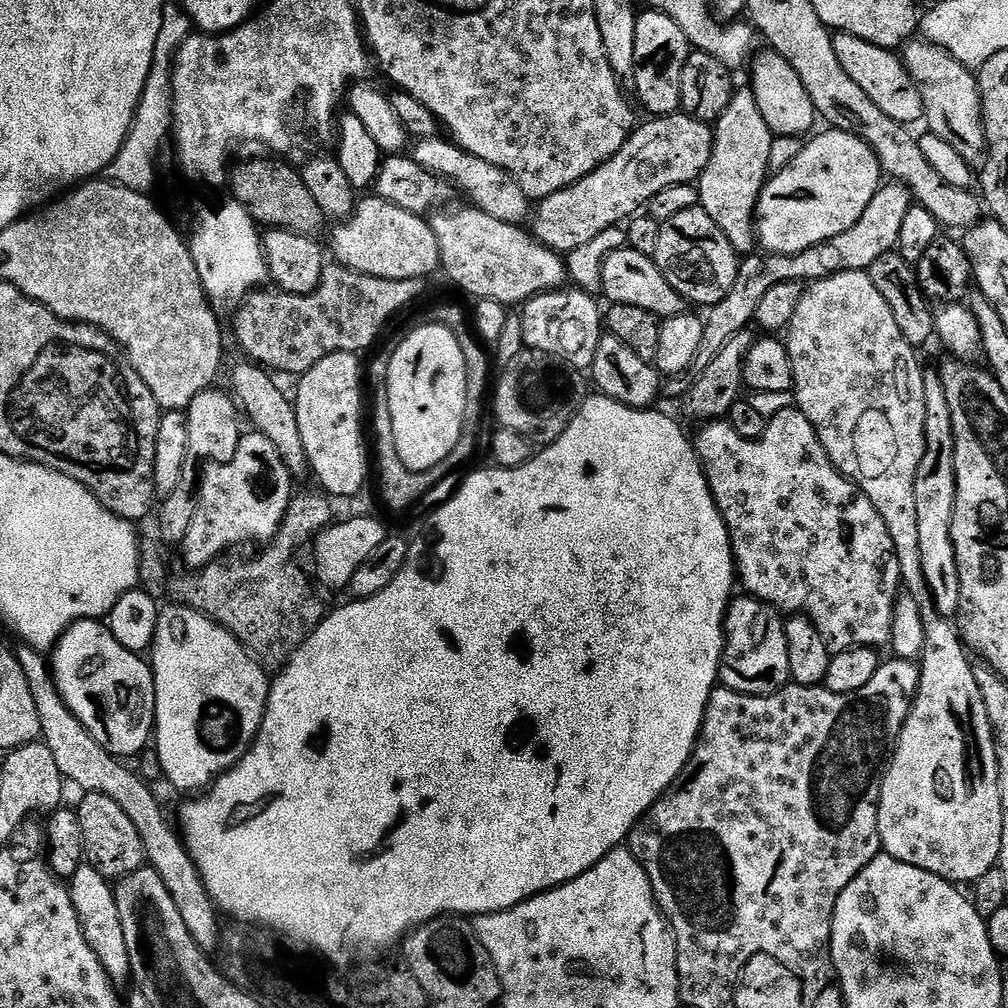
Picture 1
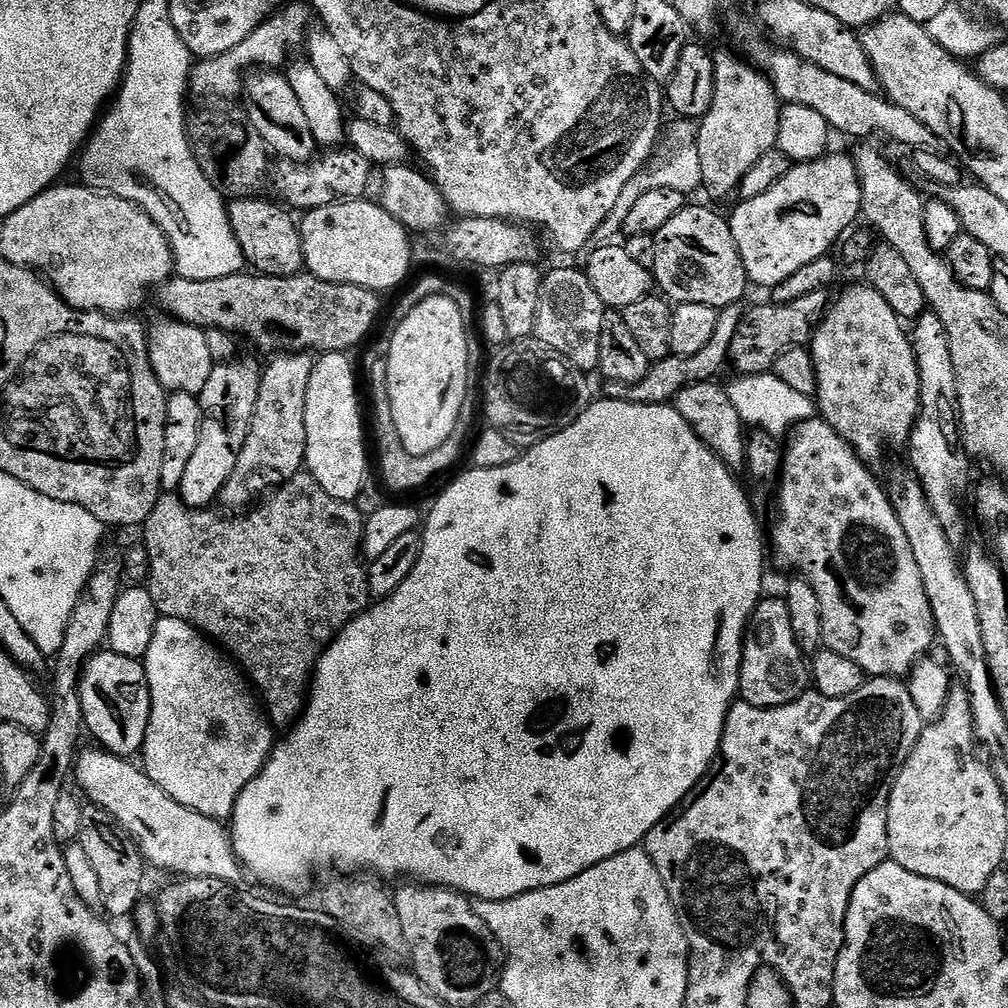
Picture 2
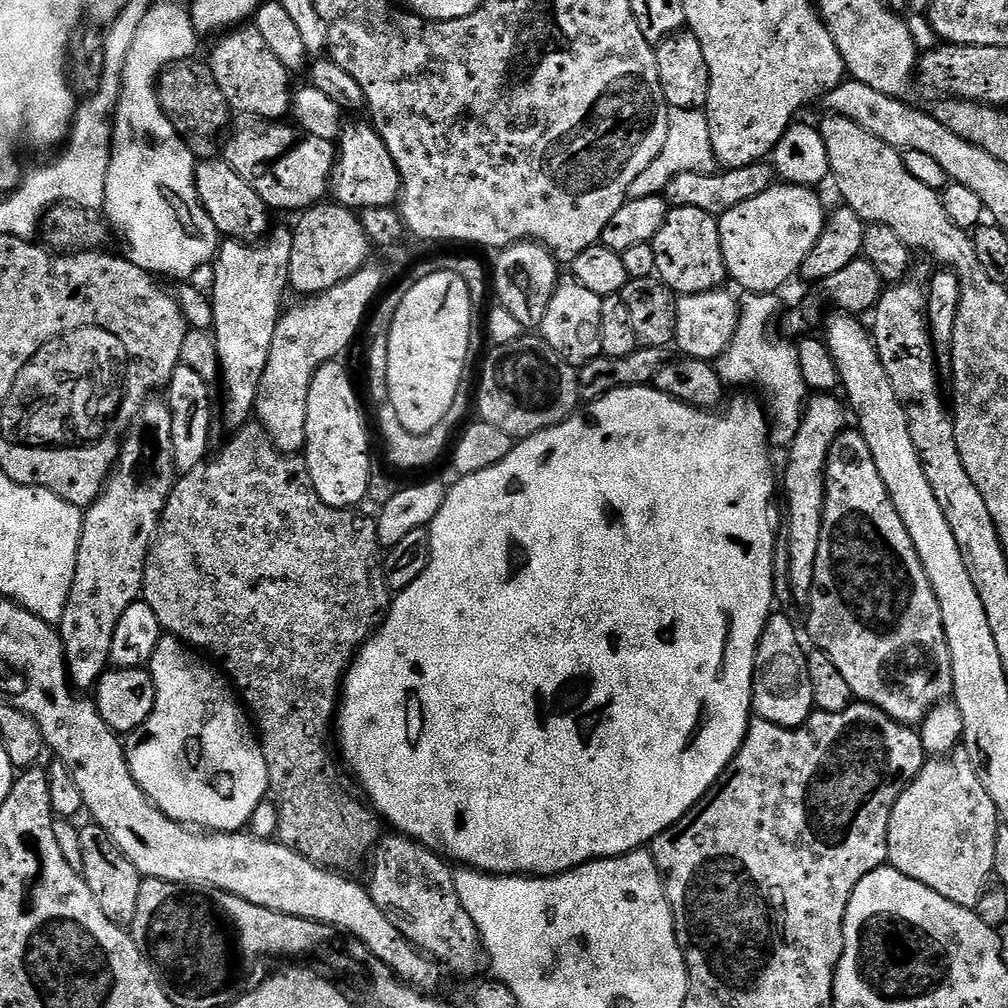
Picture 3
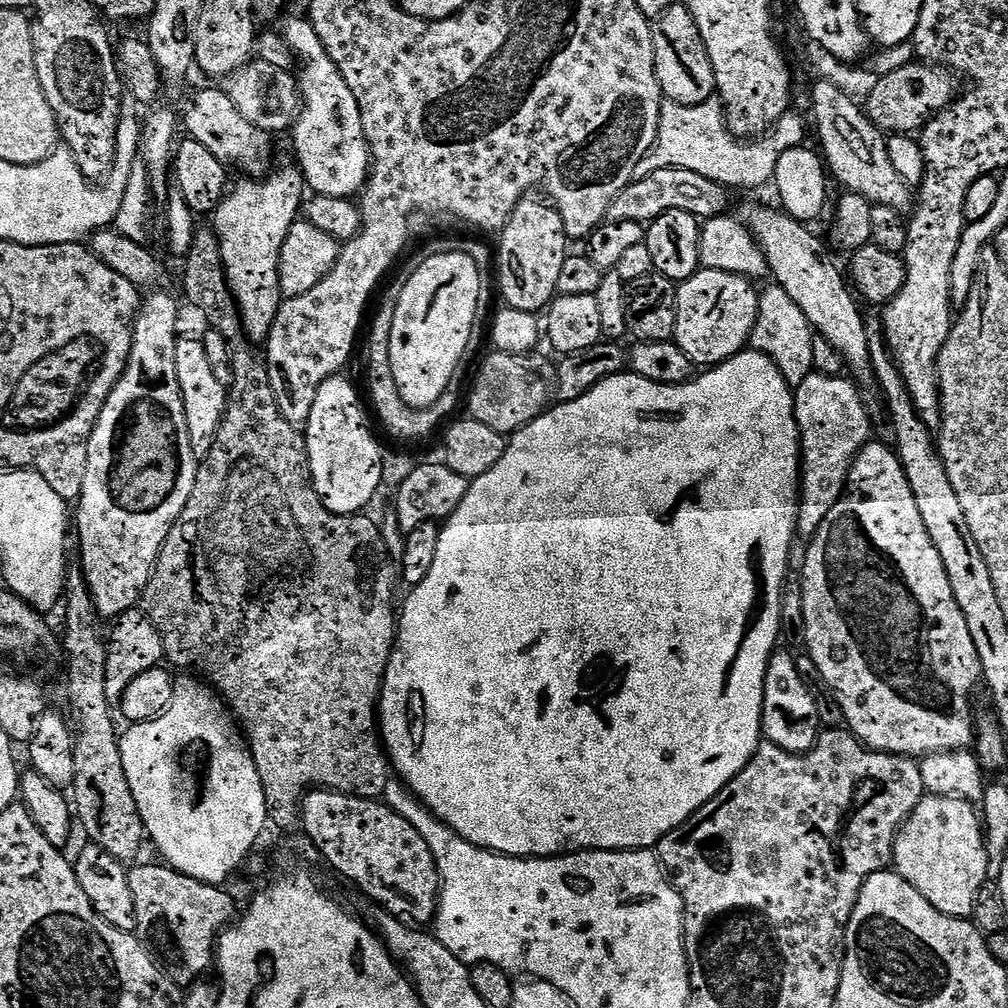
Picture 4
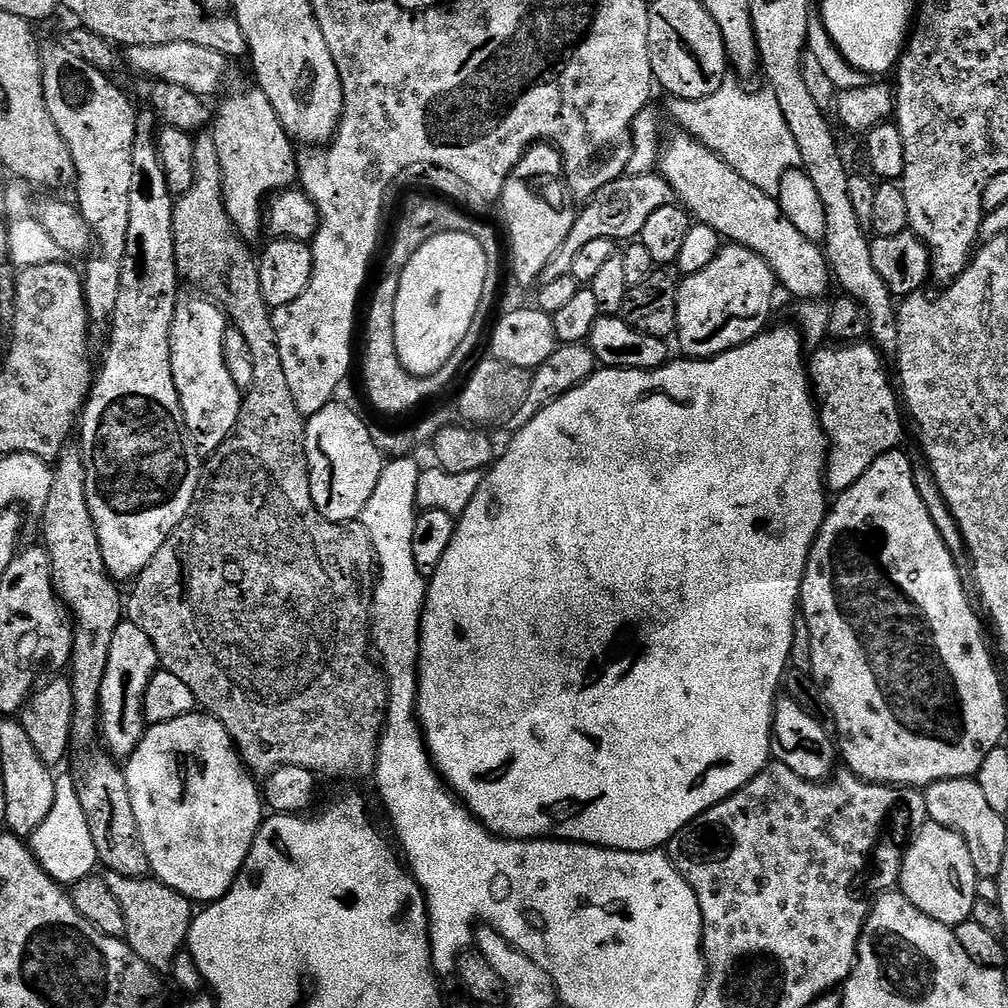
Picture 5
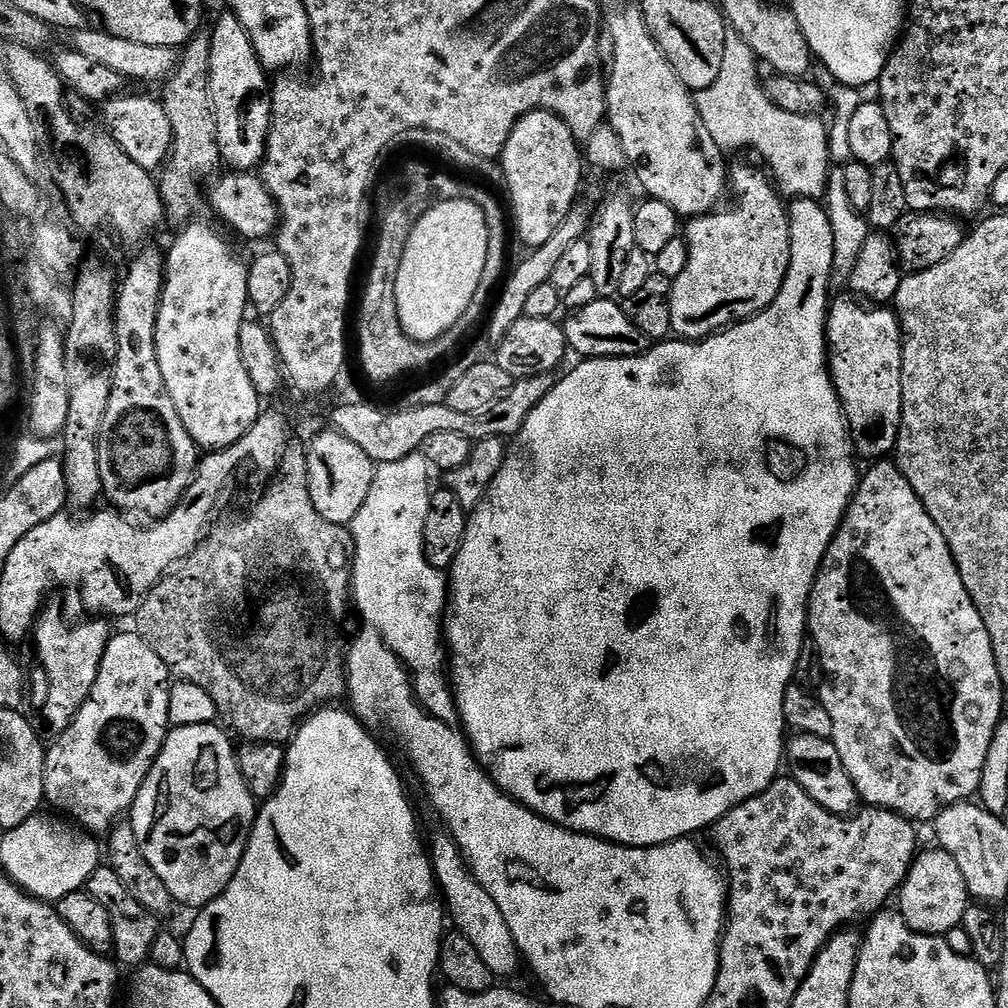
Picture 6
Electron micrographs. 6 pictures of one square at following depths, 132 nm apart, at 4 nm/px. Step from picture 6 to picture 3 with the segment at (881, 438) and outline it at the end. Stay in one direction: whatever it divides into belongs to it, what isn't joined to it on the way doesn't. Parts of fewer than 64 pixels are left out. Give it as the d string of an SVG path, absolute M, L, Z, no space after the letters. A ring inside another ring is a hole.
M816 394L811 397L805 403L804 406L804 417L802 422L798 426L798 434L794 436L794 442L791 448L787 449L786 456L788 456L788 465L785 466L784 472L782 468L782 496L788 499L788 584L792 587L792 596L797 600L798 603L804 604L809 603L810 597L813 595L814 589L816 587L816 563L818 562L818 542L822 538L822 518L824 517L824 495L826 494L826 473L828 471L828 455L830 450L834 446L834 442L838 437L840 437L841 432L845 431L846 424L844 424L844 412L846 416L846 408L843 403L840 404L836 401L837 397L832 394Z

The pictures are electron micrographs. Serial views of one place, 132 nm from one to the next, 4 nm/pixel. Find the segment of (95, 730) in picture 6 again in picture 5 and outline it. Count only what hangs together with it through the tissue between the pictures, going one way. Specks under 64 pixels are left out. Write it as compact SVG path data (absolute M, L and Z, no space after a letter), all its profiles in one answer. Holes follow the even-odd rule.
M122 622L118 630L114 630L114 642L110 642L110 662L106 662L106 678L102 678L99 731L102 740L108 743L107 751L113 757L131 756L144 736L144 695L146 686L150 686L150 678L158 670L159 662L152 640L146 638L138 626Z

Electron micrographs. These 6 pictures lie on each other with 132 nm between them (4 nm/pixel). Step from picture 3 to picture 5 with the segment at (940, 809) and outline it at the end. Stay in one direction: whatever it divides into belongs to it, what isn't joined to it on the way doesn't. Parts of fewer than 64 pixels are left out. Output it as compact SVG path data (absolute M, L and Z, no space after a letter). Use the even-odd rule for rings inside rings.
M929 822L912 839L904 853L898 888L907 900L922 910L922 914L934 918L934 922L942 922L947 928L955 929L957 924L972 919L978 899L976 883L978 877L974 870L974 858L970 858L970 846L966 846L962 834Z

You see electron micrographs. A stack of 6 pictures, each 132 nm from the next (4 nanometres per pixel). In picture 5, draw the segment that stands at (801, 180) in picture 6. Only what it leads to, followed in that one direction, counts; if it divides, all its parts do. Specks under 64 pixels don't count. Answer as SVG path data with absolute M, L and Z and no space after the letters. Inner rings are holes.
M735 79L724 80L722 86L718 86L718 90L710 94L710 98L686 100L673 97L668 102L668 110L681 129L703 141L746 182L777 197L785 173L797 169L801 164L801 154L794 134L791 133L771 89L762 88L750 92L739 84L739 79Z

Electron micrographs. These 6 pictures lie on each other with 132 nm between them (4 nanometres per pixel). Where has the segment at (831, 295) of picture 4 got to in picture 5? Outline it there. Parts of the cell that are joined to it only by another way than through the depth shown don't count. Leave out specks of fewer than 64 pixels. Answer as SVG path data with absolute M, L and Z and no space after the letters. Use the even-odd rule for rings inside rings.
M677 131L677 136L672 136L663 145L659 153L658 172L666 178L671 185L675 199L699 223L712 227L725 241L741 244L743 248L749 248L757 252L768 265L772 267L781 289L784 288L792 296L797 296L797 301L818 300L827 297L828 283L833 283L834 277L831 268L828 267L828 260L824 257L823 247L817 241L806 238L806 234L798 231L798 226L786 218L780 209L780 201L775 196L764 193L751 182L735 172L716 152L712 152L703 141L689 135L687 131Z

